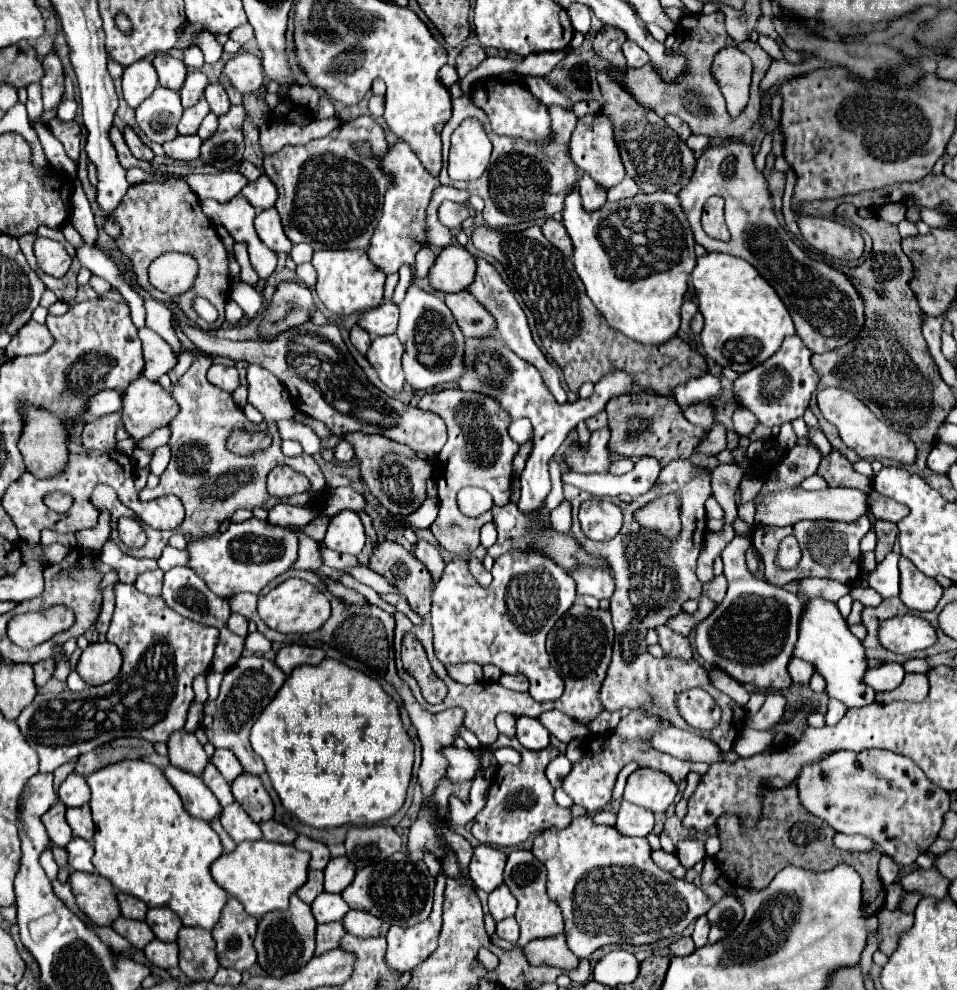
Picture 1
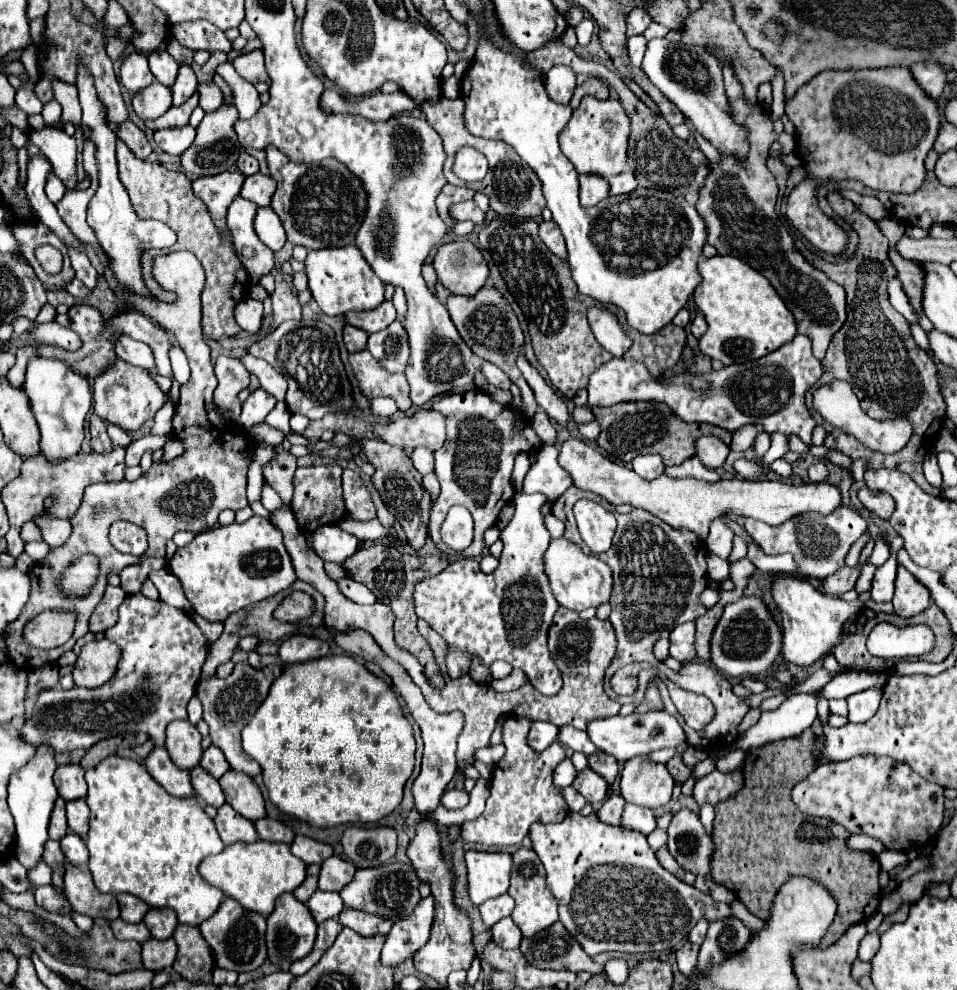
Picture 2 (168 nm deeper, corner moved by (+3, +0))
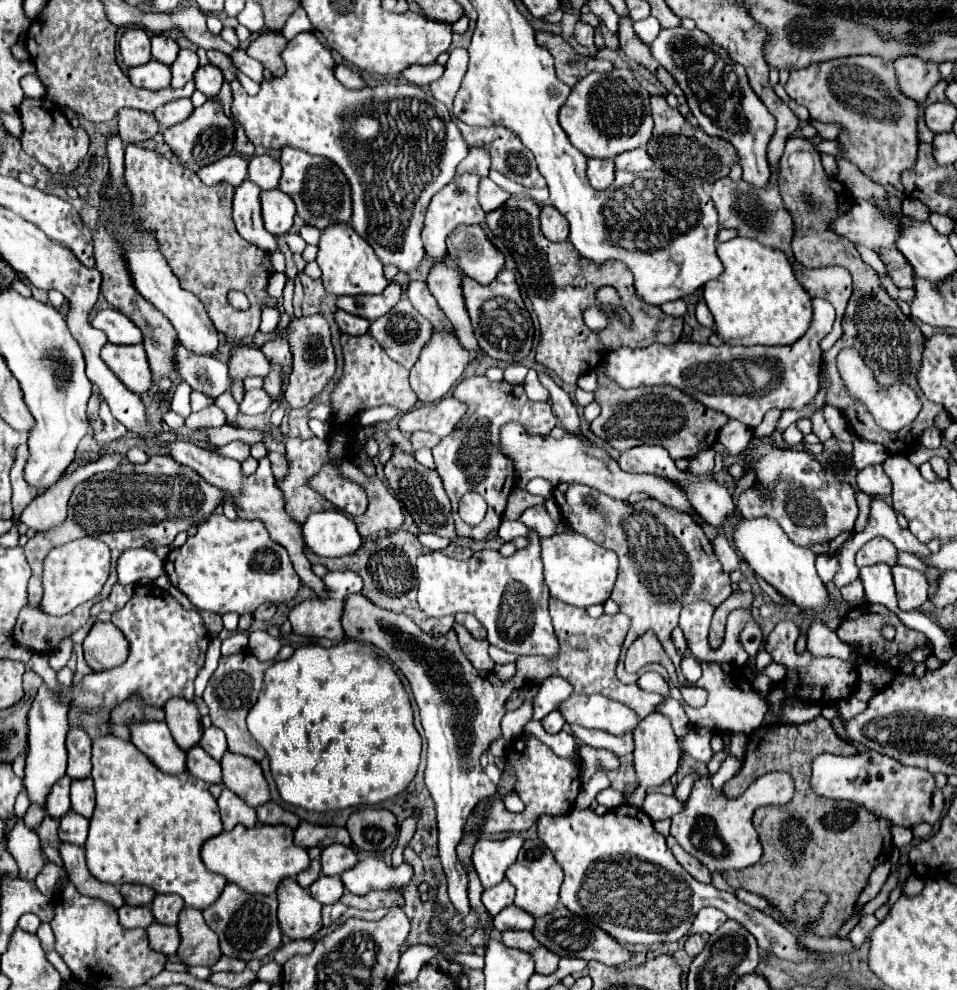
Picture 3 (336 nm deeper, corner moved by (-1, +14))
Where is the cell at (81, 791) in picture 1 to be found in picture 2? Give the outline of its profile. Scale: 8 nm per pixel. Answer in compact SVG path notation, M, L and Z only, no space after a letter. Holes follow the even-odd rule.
M66 764L58 766L54 772L54 784L66 802L76 800L76 798L86 798L86 780L84 780L84 770L78 764Z

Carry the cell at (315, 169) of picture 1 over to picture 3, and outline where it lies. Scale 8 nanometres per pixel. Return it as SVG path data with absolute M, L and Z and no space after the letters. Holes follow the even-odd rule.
M290 146L282 148L280 164L282 164L280 190L294 200L298 214L308 224L324 230L326 226L330 226L334 222L350 220L350 214L352 214L350 184L338 166L334 166L332 162L328 162L322 156L312 156L312 154L306 154L304 150L296 150Z

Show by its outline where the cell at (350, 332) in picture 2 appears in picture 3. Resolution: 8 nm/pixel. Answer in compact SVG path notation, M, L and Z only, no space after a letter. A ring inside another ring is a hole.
M336 310L334 312L334 318L336 318L336 324L340 328L340 332L346 332L346 334L352 334L352 336L360 336L360 334L366 334L368 332L368 326L370 322L360 318L360 316L352 316L344 310Z

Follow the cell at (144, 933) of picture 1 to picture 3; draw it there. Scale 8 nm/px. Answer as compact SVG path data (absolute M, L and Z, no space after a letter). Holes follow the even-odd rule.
M124 904L118 908L120 924L124 928L148 928L154 922L154 916L148 906L128 906Z

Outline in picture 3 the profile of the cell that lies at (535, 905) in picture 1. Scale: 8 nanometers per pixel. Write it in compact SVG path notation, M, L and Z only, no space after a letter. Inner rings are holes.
M526 840L512 868L506 870L506 880L516 888L514 904L532 914L534 918L540 918L554 910L554 906L558 904L558 890L562 878L564 878L562 868L556 864L552 852L548 850L548 846L544 846L542 840Z

